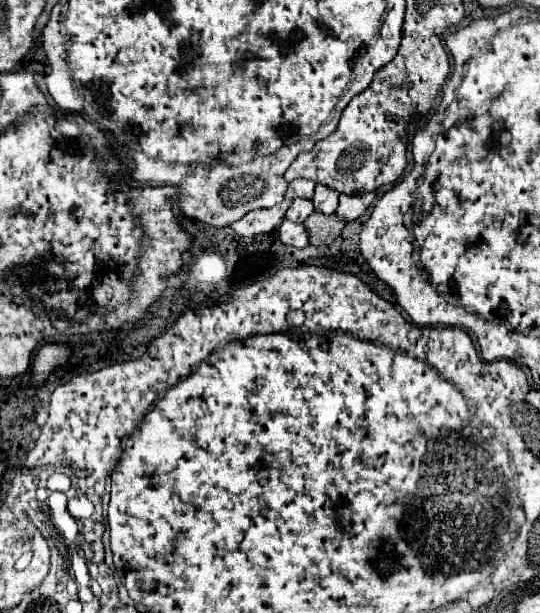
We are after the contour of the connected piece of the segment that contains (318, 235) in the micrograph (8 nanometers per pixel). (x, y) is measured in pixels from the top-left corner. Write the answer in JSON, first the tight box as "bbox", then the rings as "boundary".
{"bbox":[304,212,344,246],"boundary":[[[312,212],[306,220],[304,226],[310,232],[310,244],[320,246],[320,244],[332,244],[334,238],[340,236],[344,228],[344,220],[338,214],[322,214],[322,212]]]}

